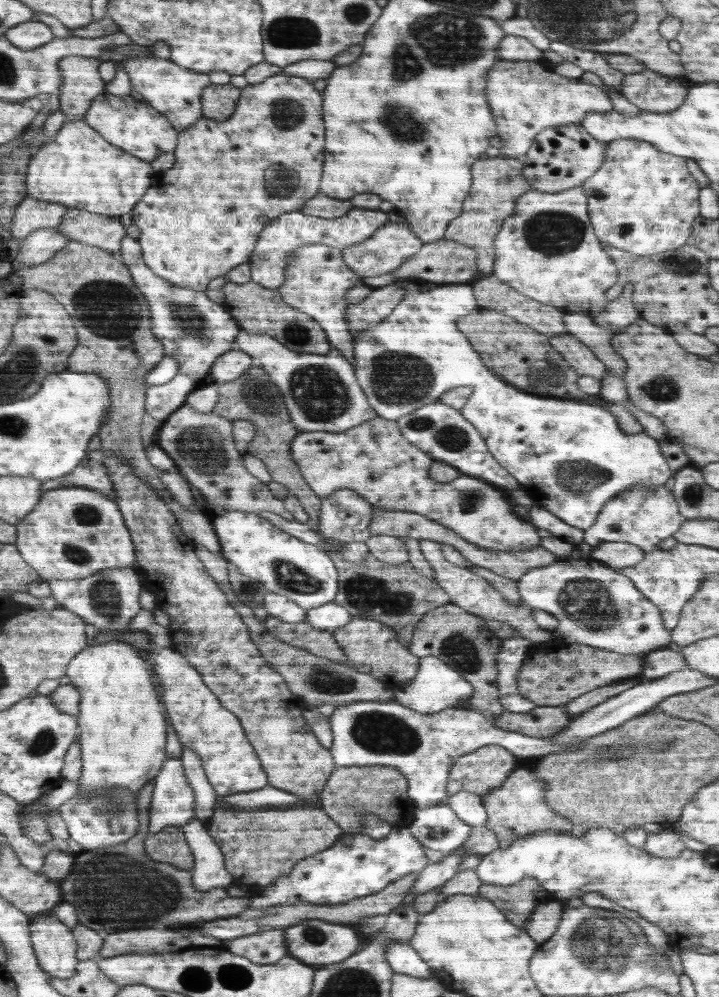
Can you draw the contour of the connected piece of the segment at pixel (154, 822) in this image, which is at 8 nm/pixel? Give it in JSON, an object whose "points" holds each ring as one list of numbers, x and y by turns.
{"points":[[180,759,164,762,152,788,149,834,166,826,182,827,194,820,194,791,188,785]]}

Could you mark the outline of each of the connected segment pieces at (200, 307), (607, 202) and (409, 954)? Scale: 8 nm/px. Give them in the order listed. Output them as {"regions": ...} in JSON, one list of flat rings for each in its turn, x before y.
{"regions":[[[124,236,120,241,121,261,129,267,133,282,138,291,146,296,146,303,152,315,152,332,155,340,164,348,164,355,176,358,177,374,186,374,198,384,210,373,214,362,223,354,234,350,235,341,240,332,239,325,222,304,212,302,205,292,194,291,183,286,172,285,164,278,154,274,144,262,144,252,140,243]],[[614,140,606,145,606,158,602,161,600,168,586,181,583,182,581,187,587,196,587,211,589,214,590,222,594,234,603,242,607,242,610,246,625,250,626,252,638,255,638,256,652,256,656,253,662,253,680,248,690,236,690,227,694,219,699,214,699,186,698,183,692,178,692,175,688,172,686,167,686,159,680,156,674,156,674,154,666,154,660,152,656,146,648,144,648,142,642,142,642,140]],[[394,941,386,948,384,957,396,974,408,974,414,978,430,978,432,976,431,968,420,958,416,950,408,945,408,941]]]}

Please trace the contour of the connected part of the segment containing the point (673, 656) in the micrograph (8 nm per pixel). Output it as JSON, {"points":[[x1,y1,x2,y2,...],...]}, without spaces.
{"points":[[665,647,650,651,650,654,645,654,641,666,640,677,649,681,682,670,687,667,687,664,683,653]]}

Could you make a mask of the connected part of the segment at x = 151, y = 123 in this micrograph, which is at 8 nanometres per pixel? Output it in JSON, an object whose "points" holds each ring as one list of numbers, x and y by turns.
{"points":[[103,91,94,98,83,119,106,141,148,162,165,152,173,152,177,145,177,132,170,121,147,101,136,100,131,95,118,98]]}

